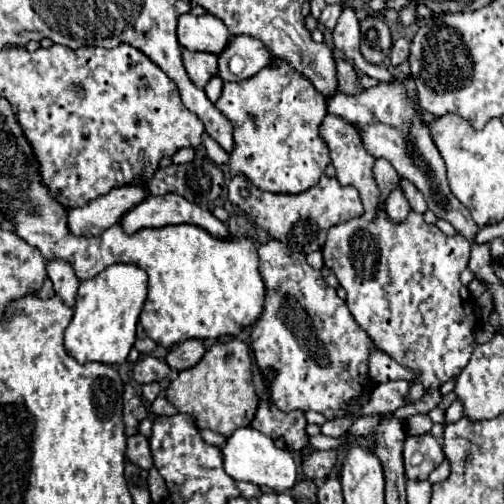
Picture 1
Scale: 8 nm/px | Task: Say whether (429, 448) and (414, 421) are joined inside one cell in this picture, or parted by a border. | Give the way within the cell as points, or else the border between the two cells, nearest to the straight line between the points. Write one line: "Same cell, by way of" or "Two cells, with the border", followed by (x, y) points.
Two cells, with the border (408, 435), (420, 436), (421, 434), (430, 433)

